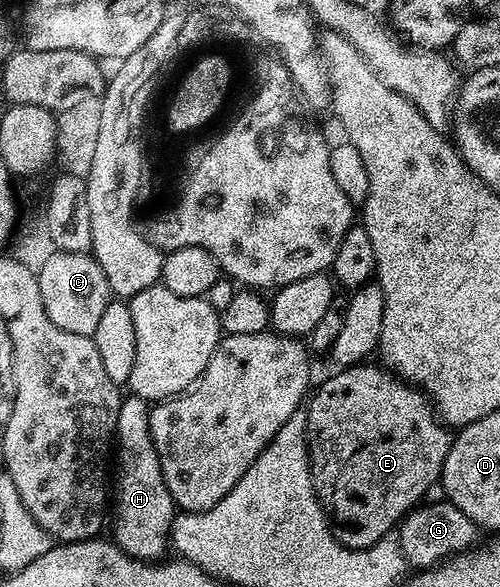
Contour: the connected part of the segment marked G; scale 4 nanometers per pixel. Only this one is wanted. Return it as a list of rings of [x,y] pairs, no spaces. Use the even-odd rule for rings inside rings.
[[[440,499],[432,505],[427,504],[423,503],[412,509],[397,526],[397,536],[408,566],[419,571],[438,566],[449,557],[467,552],[481,536],[479,526],[475,525],[473,519],[469,519],[469,515],[465,515],[465,511],[458,509],[451,501]]]

